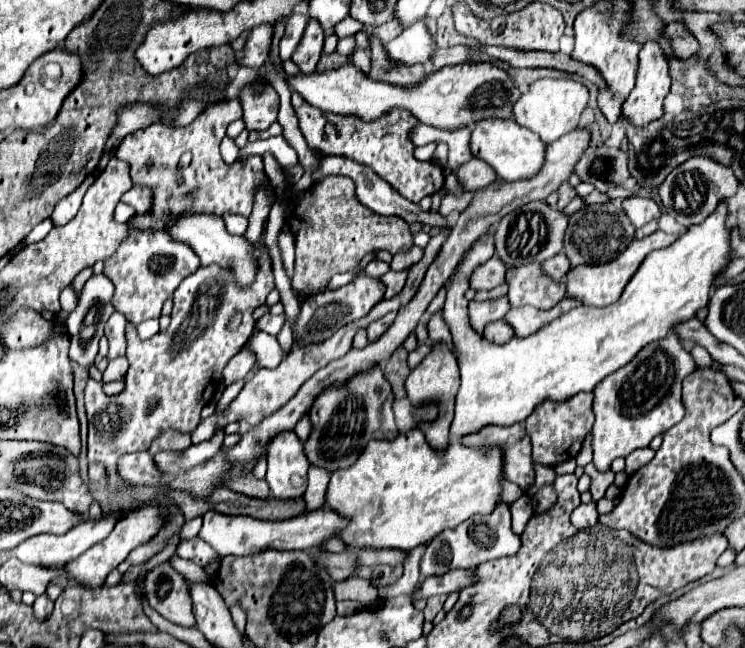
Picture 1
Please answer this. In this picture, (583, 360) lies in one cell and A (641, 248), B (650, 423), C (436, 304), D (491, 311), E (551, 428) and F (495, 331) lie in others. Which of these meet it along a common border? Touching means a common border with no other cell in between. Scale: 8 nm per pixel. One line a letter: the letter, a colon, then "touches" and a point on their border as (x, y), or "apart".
A: touches (630, 279)
B: touches (631, 360)
C: touches (445, 298)
D: touches (470, 321)
E: touches (556, 402)
F: touches (495, 343)

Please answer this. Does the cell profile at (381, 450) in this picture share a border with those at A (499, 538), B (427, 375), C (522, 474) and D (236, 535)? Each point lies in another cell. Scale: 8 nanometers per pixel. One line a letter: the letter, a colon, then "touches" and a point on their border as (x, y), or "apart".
A: touches (464, 521)
B: touches (430, 443)
C: touches (488, 446)
D: touches (340, 516)

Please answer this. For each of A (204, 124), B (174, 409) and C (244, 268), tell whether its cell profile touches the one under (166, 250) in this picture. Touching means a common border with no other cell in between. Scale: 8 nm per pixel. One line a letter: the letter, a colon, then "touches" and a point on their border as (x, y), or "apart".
A: touches (146, 229)
B: touches (183, 279)
C: touches (186, 244)

